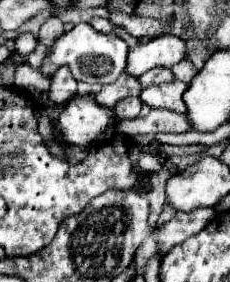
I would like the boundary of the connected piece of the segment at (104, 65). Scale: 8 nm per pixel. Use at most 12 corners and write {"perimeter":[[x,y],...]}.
{"perimeter":[[80,22],[56,36],[40,74],[68,66],[78,82],[110,84],[124,72],[120,36]]}

